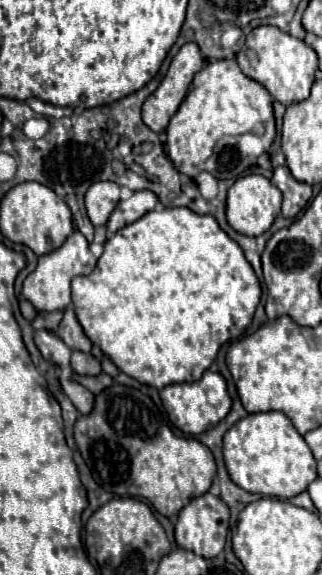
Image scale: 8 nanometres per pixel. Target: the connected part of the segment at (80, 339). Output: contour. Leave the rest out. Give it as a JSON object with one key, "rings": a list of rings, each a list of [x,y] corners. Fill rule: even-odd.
{"rings":[[[68,305],[68,307],[64,309],[64,319],[60,321],[56,333],[60,335],[60,339],[62,339],[70,349],[78,349],[78,351],[88,353],[90,347],[92,347],[90,339],[86,337],[82,325],[78,323],[78,319],[76,319],[76,315],[74,315],[72,305]]]}

